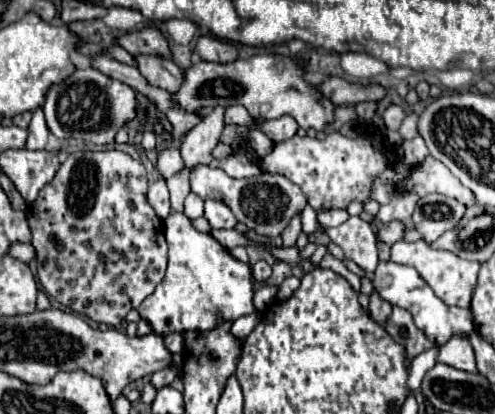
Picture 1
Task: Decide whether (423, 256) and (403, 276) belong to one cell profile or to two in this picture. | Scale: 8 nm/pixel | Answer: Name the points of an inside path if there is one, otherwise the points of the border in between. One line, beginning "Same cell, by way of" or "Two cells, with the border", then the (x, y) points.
Two cells, with the border (390, 260), (394, 261), (394, 263), (416, 269), (420, 277), (426, 281), (434, 290), (434, 293), (446, 305), (462, 309), (470, 308)

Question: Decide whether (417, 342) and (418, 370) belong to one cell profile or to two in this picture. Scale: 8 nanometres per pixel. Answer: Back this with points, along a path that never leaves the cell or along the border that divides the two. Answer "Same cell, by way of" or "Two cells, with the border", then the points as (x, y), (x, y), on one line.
Two cells, with the border (410, 361), (414, 359), (414, 357), (420, 355), (420, 353), (429, 351), (433, 348), (438, 348)

